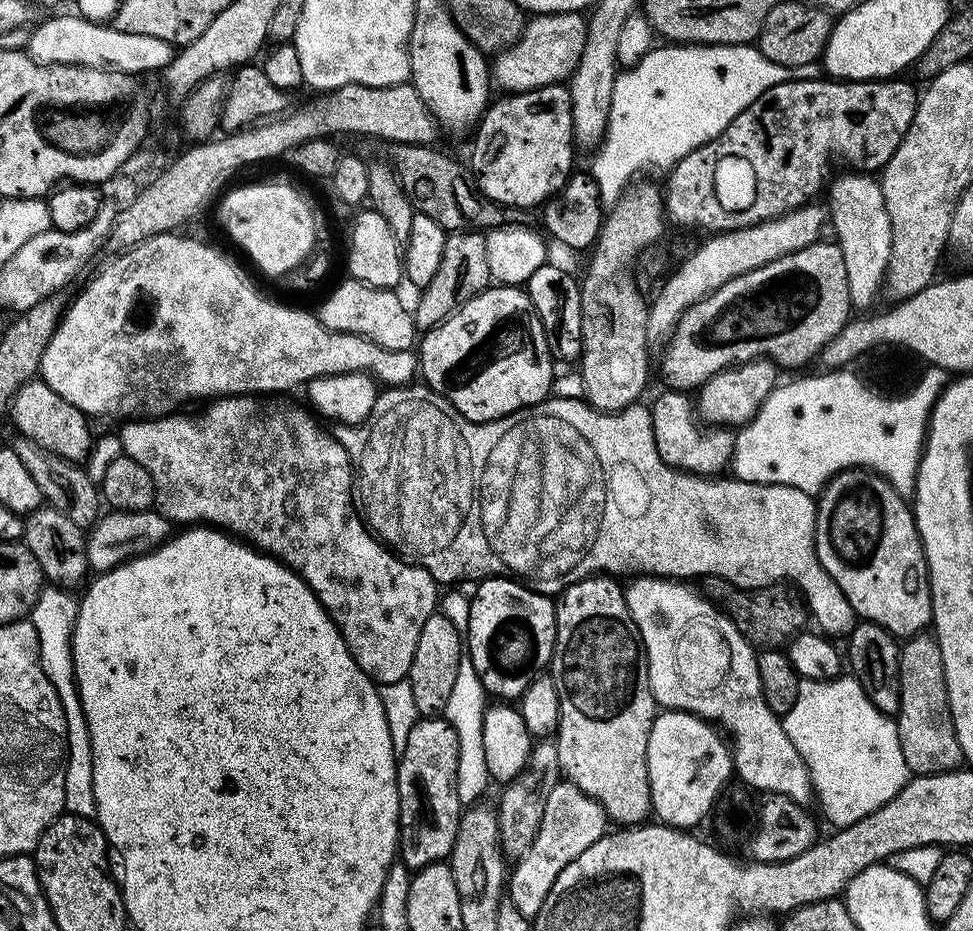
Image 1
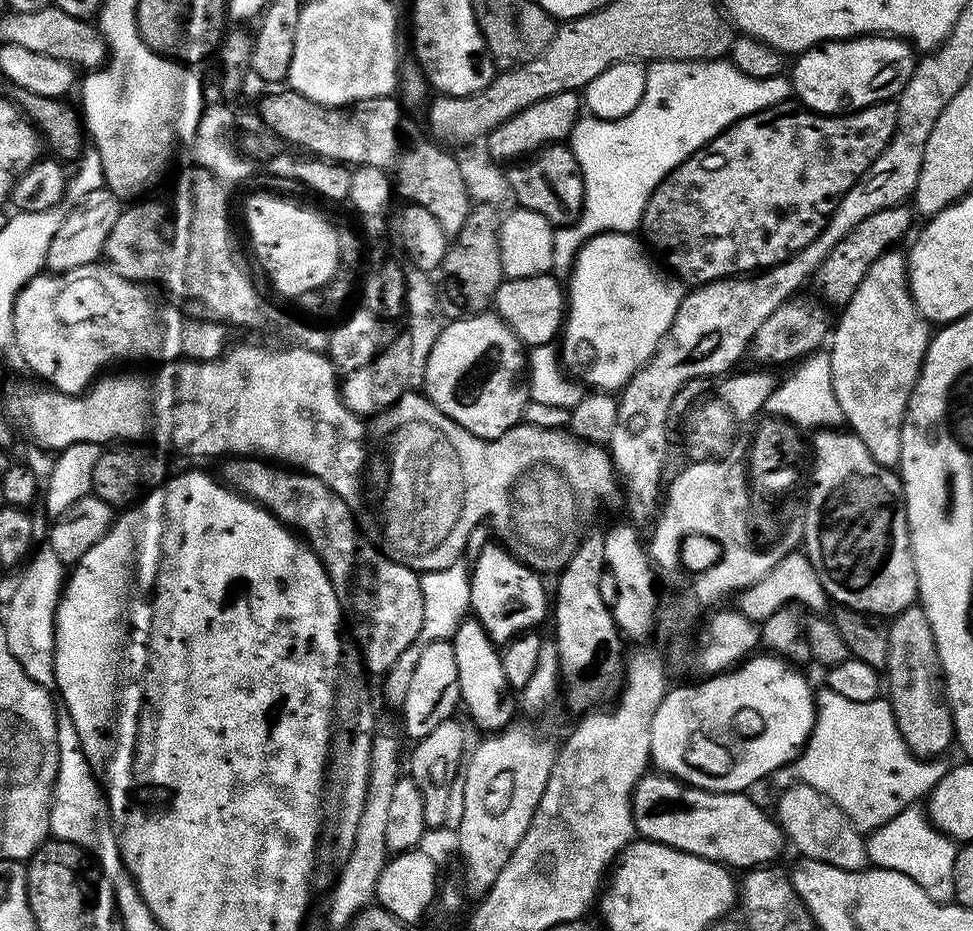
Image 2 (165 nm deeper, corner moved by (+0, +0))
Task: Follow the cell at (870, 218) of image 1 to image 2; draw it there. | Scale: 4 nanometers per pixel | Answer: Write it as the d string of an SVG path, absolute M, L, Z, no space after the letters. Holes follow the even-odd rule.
M889 250L881 252L879 258L872 263L870 270L866 270L866 274L862 278L862 282L858 282L858 290L854 290L854 294L848 299L847 304L843 305L840 321L835 321L834 327L830 332L830 344L832 340L832 348L828 352L830 358L830 370L832 371L832 385L834 386L834 394L838 394L838 406L842 406L842 414L844 415L844 424L850 429L855 436L862 442L866 442L866 450L870 450L870 454L874 454L874 462L878 462L883 468L895 469L900 463L900 451L902 450L902 422L904 415L908 409L908 399L916 385L916 379L920 373L920 367L924 365L924 355L928 349L928 341L930 339L929 321L921 316L920 311L916 309L916 303L912 300L912 295L908 289L908 262L903 251Z

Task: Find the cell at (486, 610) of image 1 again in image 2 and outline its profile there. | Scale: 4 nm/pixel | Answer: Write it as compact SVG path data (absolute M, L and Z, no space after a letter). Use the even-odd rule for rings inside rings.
M488 544L476 556L476 565L470 568L472 584L471 611L475 613L483 624L489 638L495 640L497 645L503 646L509 640L519 636L521 632L535 629L536 624L544 620L544 615L550 612L550 592L544 589L541 573L531 568L521 557L513 554L507 547L499 548L496 544Z

